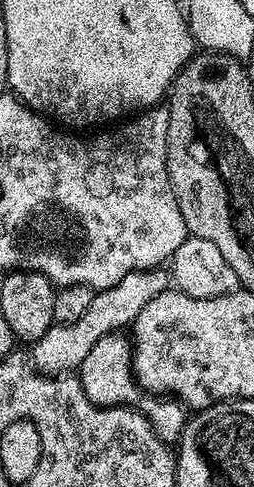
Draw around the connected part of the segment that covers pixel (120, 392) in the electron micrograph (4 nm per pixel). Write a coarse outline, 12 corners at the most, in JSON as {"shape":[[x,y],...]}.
{"shape":[[127,333],[102,336],[78,367],[96,406],[125,406],[179,443],[186,407],[132,374]]}

